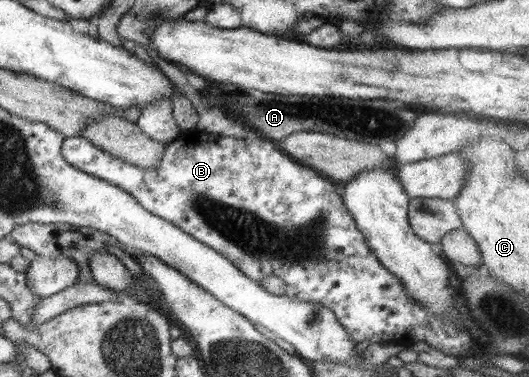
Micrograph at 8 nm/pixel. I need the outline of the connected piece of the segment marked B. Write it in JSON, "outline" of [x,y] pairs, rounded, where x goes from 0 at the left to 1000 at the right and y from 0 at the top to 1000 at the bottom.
{"outline":[[[372,340],[355,347],[342,347],[338,361],[327,377],[312,379],[314,393],[310,414],[299,432],[299,443],[289,448],[265,448],[255,443],[193,395],[176,385],[157,363],[123,366],[115,387],[115,406],[119,422],[132,432],[138,443],[151,448],[161,459],[172,462],[176,469],[204,480],[210,491],[217,491],[223,501],[233,501],[240,515],[276,554],[282,565],[301,573],[304,581],[318,586],[344,607],[350,618],[367,629],[372,639],[384,642],[388,650],[399,655],[408,668],[423,676],[437,698],[442,698],[467,735],[478,745],[491,748],[507,729],[522,729],[529,735],[541,756],[541,785],[560,790],[569,798],[580,798],[609,809],[622,817],[637,844],[637,851],[656,875],[656,886],[664,891],[671,912],[690,918],[705,910],[739,907],[760,910],[764,918],[775,918],[790,905],[807,910],[819,928],[830,928],[841,942],[856,942],[864,950],[890,942],[894,926],[894,899],[890,886],[866,873],[849,849],[834,838],[809,828],[786,793],[781,793],[766,767],[764,751],[747,729],[743,729],[720,695],[715,682],[701,666],[696,645],[690,639],[688,623],[673,599],[673,586],[665,578],[656,549],[648,541],[648,523],[645,517],[643,488],[624,477],[616,467],[603,462],[592,446],[573,440],[556,422],[550,422],[543,408],[535,406],[520,379],[509,377],[486,361],[478,371],[448,369],[440,363],[414,361],[412,355],[380,353]]]}

